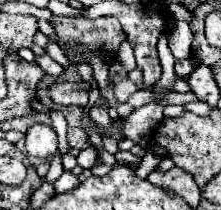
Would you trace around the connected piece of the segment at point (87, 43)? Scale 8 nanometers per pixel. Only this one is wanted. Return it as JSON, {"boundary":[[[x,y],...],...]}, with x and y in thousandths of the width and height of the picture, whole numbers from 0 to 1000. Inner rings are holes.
{"boundary":[[[240,81],[222,100],[240,119],[240,148],[267,186],[267,214],[285,233],[321,233],[339,252],[348,281],[321,281],[312,271],[312,319],[294,319],[276,376],[303,376],[335,390],[371,386],[367,357],[357,357],[357,329],[348,329],[348,300],[403,300],[403,271],[412,262],[457,262],[475,271],[475,300],[502,310],[520,300],[529,281],[529,243],[538,243],[538,214],[566,195],[557,186],[557,148],[548,148],[548,119],[520,81],[448,81],[430,100],[412,90],[385,90],[385,81]]]}

